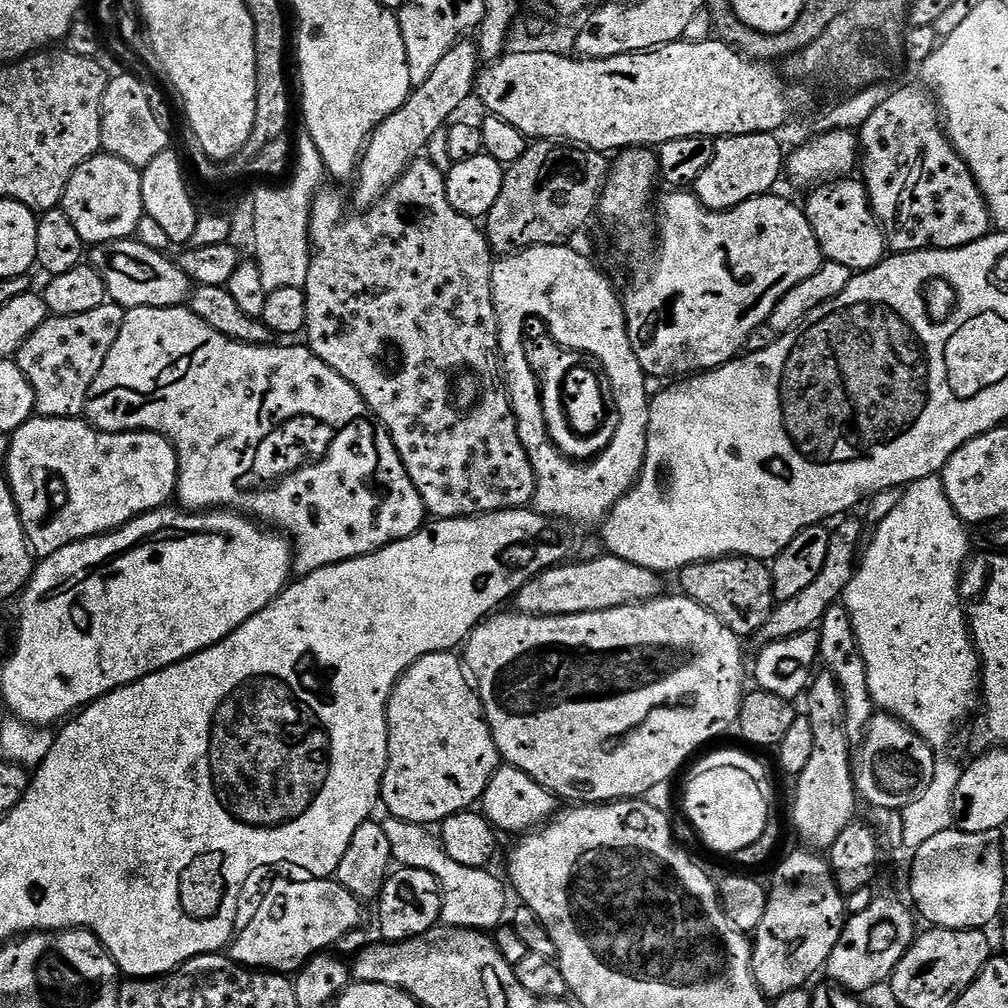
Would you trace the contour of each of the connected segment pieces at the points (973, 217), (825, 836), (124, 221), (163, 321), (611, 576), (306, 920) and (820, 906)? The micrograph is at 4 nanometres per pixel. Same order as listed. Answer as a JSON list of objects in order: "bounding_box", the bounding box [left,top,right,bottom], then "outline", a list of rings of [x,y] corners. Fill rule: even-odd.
[{"bounding_box":[858,88,990,253],"outline":[[[908,88],[893,91],[858,130],[858,172],[868,191],[872,213],[883,228],[887,247],[893,253],[920,252],[923,248],[961,248],[990,232],[984,195],[972,171],[952,147],[942,127],[937,105],[920,92],[911,92]]]},{"bounding_box":[792,670,858,850],"outline":[[[820,670],[813,675],[806,693],[807,700],[806,715],[814,729],[814,751],[810,754],[810,762],[806,762],[806,770],[794,780],[796,797],[792,800],[792,824],[809,849],[831,850],[834,842],[838,842],[838,834],[853,823],[855,816],[852,815],[858,805],[851,766],[854,752],[844,730],[844,695],[828,671]]]},{"bounding_box":[62,154,146,245],"outline":[[[107,154],[90,157],[70,178],[64,191],[62,207],[66,218],[74,222],[78,234],[82,234],[85,245],[105,244],[115,240],[135,237],[136,227],[146,215],[142,202],[141,169],[122,162]]]},{"bounding_box":[84,307,426,577],"outline":[[[191,307],[178,308],[130,308],[125,311],[122,330],[118,333],[118,342],[106,354],[106,362],[102,362],[102,370],[98,370],[98,378],[94,378],[94,386],[90,386],[88,401],[84,407],[87,423],[100,432],[156,432],[164,436],[178,454],[178,482],[175,499],[181,509],[190,512],[207,512],[209,510],[231,510],[249,518],[255,518],[273,529],[279,530],[290,541],[294,553],[294,572],[297,577],[314,574],[314,570],[322,570],[326,566],[334,566],[338,562],[353,560],[376,552],[394,540],[405,540],[419,532],[426,523],[426,513],[422,494],[410,482],[410,474],[406,474],[406,466],[402,466],[402,458],[384,429],[384,423],[372,413],[370,406],[358,394],[358,390],[342,374],[338,374],[326,362],[317,358],[312,349],[272,348],[268,344],[240,344],[237,340],[218,334],[202,318],[193,314]],[[291,420],[313,420],[320,424],[324,432],[337,428],[344,436],[304,436],[300,428],[292,432],[292,436],[280,436],[277,440],[268,440],[283,424]]]},{"bounding_box":[514,554,661,616],"outline":[[[601,554],[597,560],[585,564],[565,562],[540,572],[515,594],[514,608],[522,616],[565,616],[583,612],[614,610],[627,604],[642,604],[661,595],[661,573],[646,570],[646,566],[634,566],[617,556]]]},{"bounding_box":[230,878,365,974],"outline":[[[335,878],[280,880],[268,888],[248,925],[235,933],[230,956],[237,964],[253,970],[295,974],[331,944],[348,936],[364,920],[365,905]]]},{"bounding_box":[752,850,846,998],"outline":[[[812,850],[792,852],[776,868],[772,876],[772,884],[768,888],[768,905],[766,914],[762,914],[762,922],[758,922],[752,940],[752,974],[765,997],[775,998],[782,994],[790,994],[790,990],[805,987],[808,979],[816,971],[823,969],[828,963],[834,946],[838,946],[838,938],[844,929],[846,919],[846,897],[836,884],[832,873],[832,865],[823,855]]]}]

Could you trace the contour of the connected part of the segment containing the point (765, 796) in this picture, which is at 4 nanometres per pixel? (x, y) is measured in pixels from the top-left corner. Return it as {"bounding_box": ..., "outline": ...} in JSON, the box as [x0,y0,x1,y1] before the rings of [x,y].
{"bounding_box":[684,752,772,854],"outline":[[[712,752],[703,756],[691,765],[692,773],[684,784],[684,812],[710,851],[735,854],[766,830],[772,812],[772,784],[763,766],[744,752]]]}

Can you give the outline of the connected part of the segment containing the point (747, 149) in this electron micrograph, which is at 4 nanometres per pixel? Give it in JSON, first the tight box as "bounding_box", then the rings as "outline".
{"bounding_box":[694,132,786,210],"outline":[[[755,132],[741,136],[726,136],[715,141],[714,158],[702,174],[698,174],[694,194],[702,206],[713,210],[737,208],[742,202],[756,196],[766,196],[779,182],[786,168],[786,152],[780,149],[779,135],[771,132]]]}

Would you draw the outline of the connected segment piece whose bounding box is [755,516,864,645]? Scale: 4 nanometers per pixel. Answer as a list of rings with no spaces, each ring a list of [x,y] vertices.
[[[854,516],[845,517],[837,524],[839,525],[836,530],[834,528],[830,534],[831,542],[827,548],[826,563],[822,566],[822,573],[818,574],[818,577],[814,578],[810,585],[806,586],[805,590],[802,590],[796,597],[781,600],[773,607],[766,626],[762,626],[755,634],[755,639],[760,640],[761,645],[770,644],[773,640],[785,640],[787,636],[794,634],[811,631],[819,625],[830,605],[837,603],[843,595],[856,569],[860,548],[858,544],[862,538],[862,526],[864,527],[864,524],[861,519],[859,521],[854,519]]]

